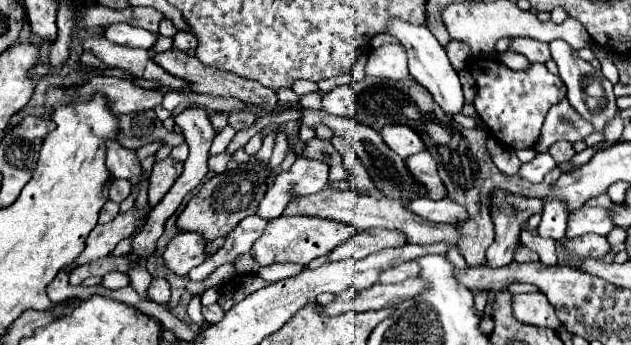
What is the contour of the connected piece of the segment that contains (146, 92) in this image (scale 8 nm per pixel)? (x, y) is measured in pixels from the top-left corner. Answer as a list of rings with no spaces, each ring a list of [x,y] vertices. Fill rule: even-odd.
[[[94,77],[88,85],[78,89],[78,99],[90,99],[92,93],[104,93],[110,99],[110,105],[116,113],[132,113],[132,111],[146,111],[154,109],[162,103],[164,93],[154,89],[144,89],[128,79],[118,77]]]

